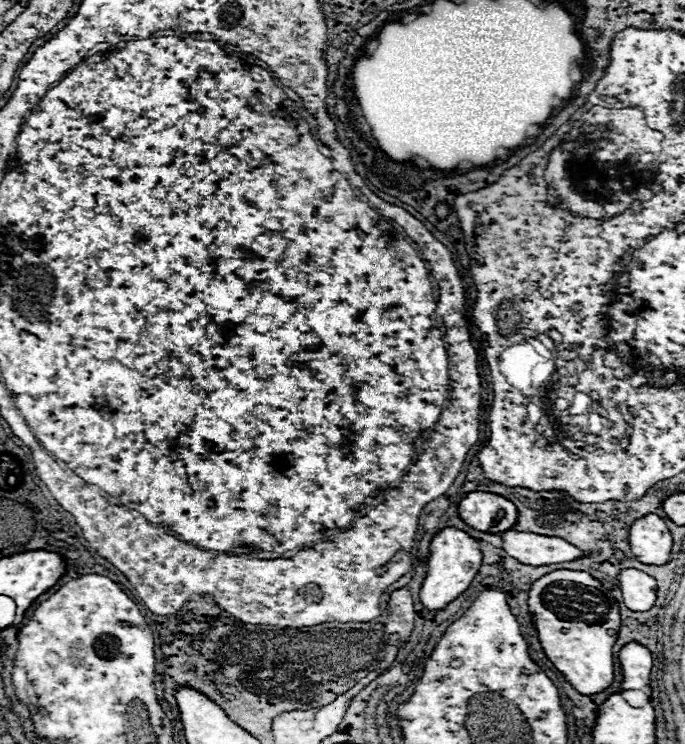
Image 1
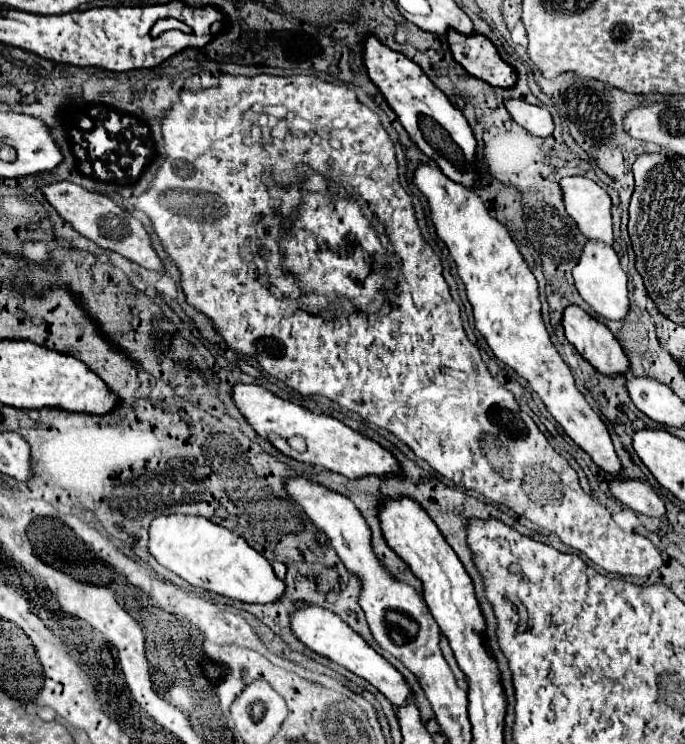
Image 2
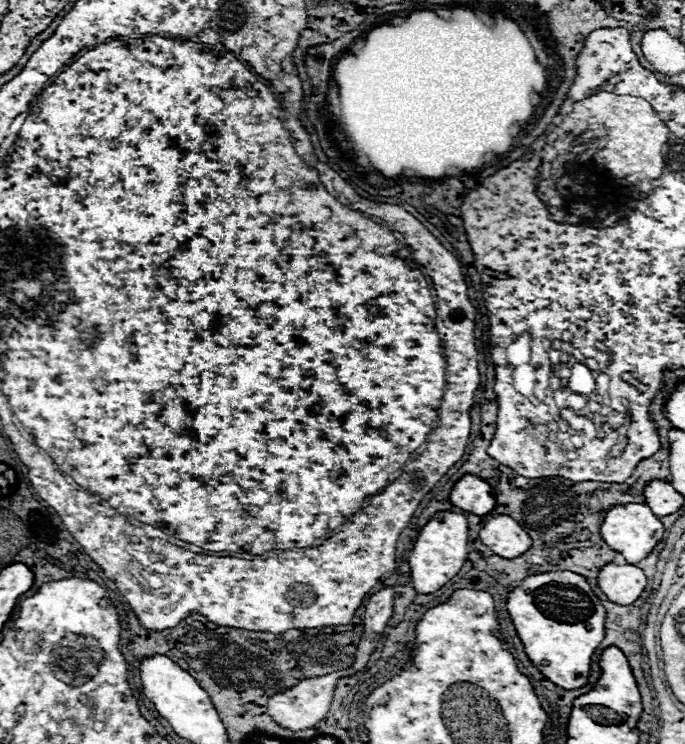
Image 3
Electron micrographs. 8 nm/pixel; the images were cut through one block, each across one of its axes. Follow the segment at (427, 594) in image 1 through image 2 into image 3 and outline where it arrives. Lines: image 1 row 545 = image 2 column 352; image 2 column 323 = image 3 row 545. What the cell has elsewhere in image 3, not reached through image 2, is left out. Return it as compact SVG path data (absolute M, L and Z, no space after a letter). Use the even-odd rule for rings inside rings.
M436 512L420 530L420 536L410 552L410 578L418 594L430 594L442 588L450 578L458 574L468 558L468 522L464 514L458 512Z

